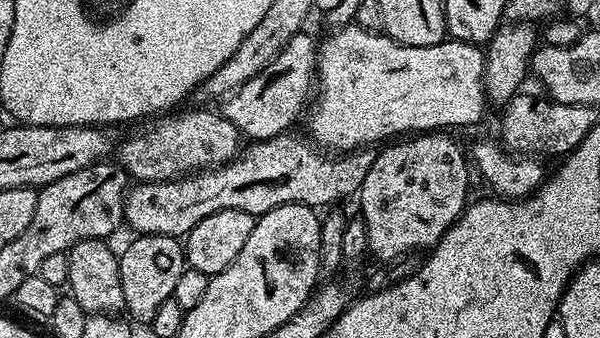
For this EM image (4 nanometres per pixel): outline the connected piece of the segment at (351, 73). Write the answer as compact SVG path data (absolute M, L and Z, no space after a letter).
M356 24L336 27L325 39L320 39L317 48L317 72L315 75L315 97L307 110L309 118L309 134L318 147L329 152L348 152L350 150L360 150L372 147L372 142L384 143L386 140L396 139L398 136L409 136L414 132L441 132L445 126L473 126L485 114L487 99L485 96L485 52L480 45L472 42L459 42L456 40L446 40L439 44L430 46L408 46L399 44L394 38L382 32L373 34L369 30L359 28Z

